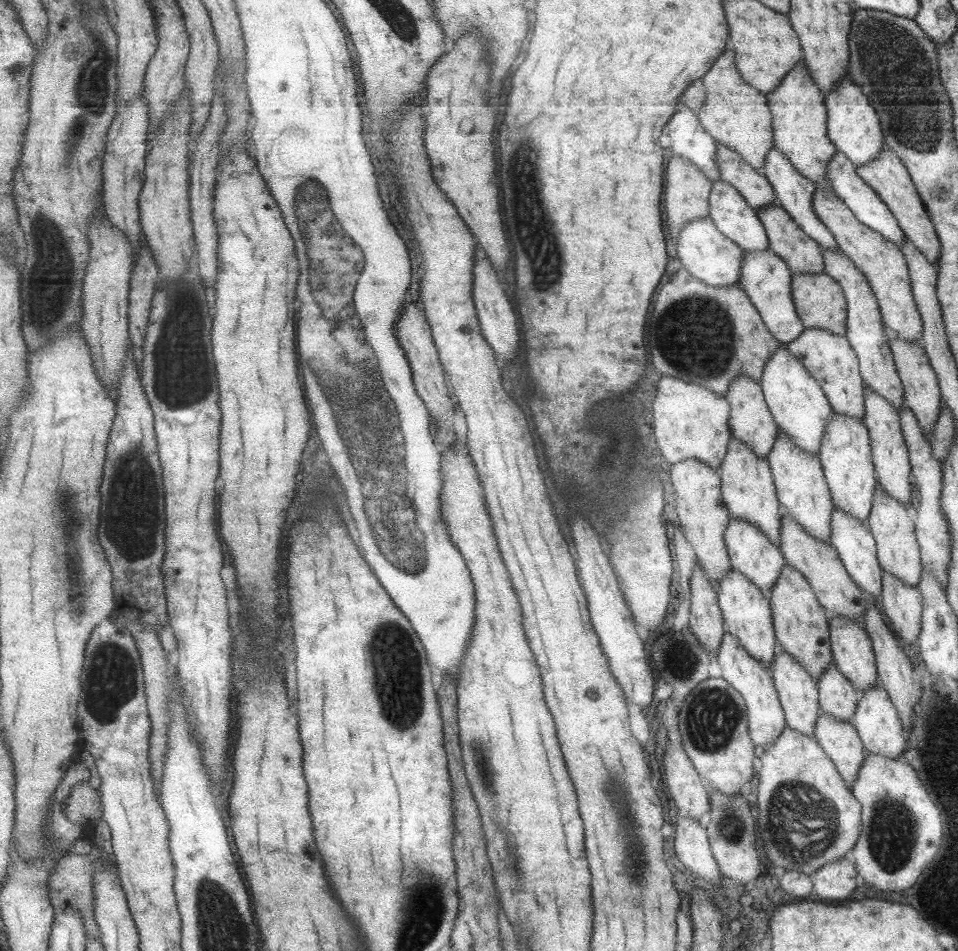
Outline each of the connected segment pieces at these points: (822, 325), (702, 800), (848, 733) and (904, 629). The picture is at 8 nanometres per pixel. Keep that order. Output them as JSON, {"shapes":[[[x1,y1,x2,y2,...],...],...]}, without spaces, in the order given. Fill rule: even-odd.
{"shapes":[[[823,271,791,275,791,300,805,329,827,329,838,335,846,331,846,300,841,288]],[[670,740,663,746,663,776,665,776,667,790,671,794,671,802,675,804,675,809,680,815,704,823,706,818,705,814,709,808,708,787,700,781,697,772,693,769,685,751,682,749,681,743,674,744]],[[819,712,812,737,833,762,845,784,851,786,865,758,862,742,851,721]],[[882,570,881,592,878,605,889,624,889,628,897,636,901,644,905,642,914,646,919,636,922,611,922,596,919,589,902,583,901,579]]]}

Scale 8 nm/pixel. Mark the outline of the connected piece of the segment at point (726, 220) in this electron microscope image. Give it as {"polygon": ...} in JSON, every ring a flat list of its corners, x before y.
{"polygon":[[717,180,711,186,708,196,708,218,723,236,732,240,743,251,760,251,768,247,768,238,764,226,758,220,756,210,748,206,737,190,723,180]]}

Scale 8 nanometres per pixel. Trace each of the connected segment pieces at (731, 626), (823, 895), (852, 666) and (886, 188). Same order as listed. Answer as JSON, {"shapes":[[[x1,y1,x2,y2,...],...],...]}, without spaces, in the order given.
{"shapes":[[[731,568,725,571,724,576,721,577,716,599,718,600,718,607,724,620,726,632,739,642,739,646,745,649,745,652,751,658,757,660,757,664,761,664,761,668,769,670,773,658,781,650,774,634,772,612,765,592,759,590,757,585,748,581,743,574]],[[849,855,820,866,813,874,813,890,818,900,843,900,855,888,856,870]],[[829,614,829,645,832,663,859,693,877,683,876,661,862,624]],[[885,148,881,150,881,154,877,154,877,158,856,166,855,171,857,176,873,189,877,196,886,204,887,209,891,212,891,215,895,220,899,228,903,231,904,238,912,245,934,266,935,270,936,260,939,256,939,241,935,234,933,223,923,207,923,203,917,194,913,182,907,173,905,167,901,163,901,160,894,154,893,150]]]}

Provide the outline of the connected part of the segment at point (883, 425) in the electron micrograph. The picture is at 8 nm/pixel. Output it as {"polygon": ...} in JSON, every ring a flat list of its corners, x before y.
{"polygon":[[864,384,864,415,862,424,867,428,871,445,871,456,877,484,882,486,890,497,910,506,910,488,912,485,908,450,900,429,900,418,894,406,880,394,873,392]]}

